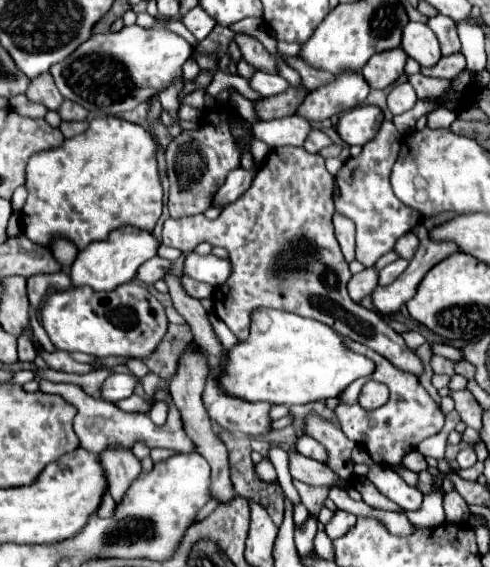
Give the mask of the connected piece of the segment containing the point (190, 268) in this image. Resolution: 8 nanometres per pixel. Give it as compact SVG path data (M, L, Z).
M188 253L184 263L184 273L188 273L196 281L204 281L212 287L220 287L230 277L230 261L218 259L216 255L198 255Z

